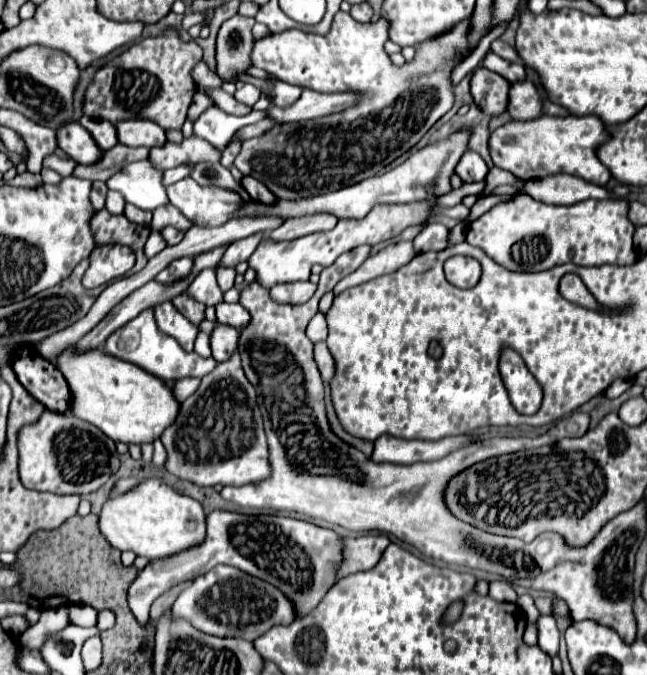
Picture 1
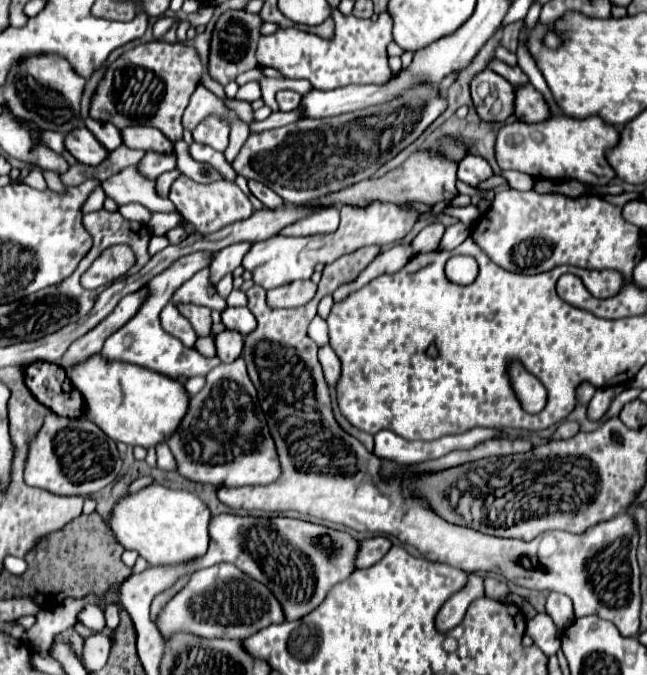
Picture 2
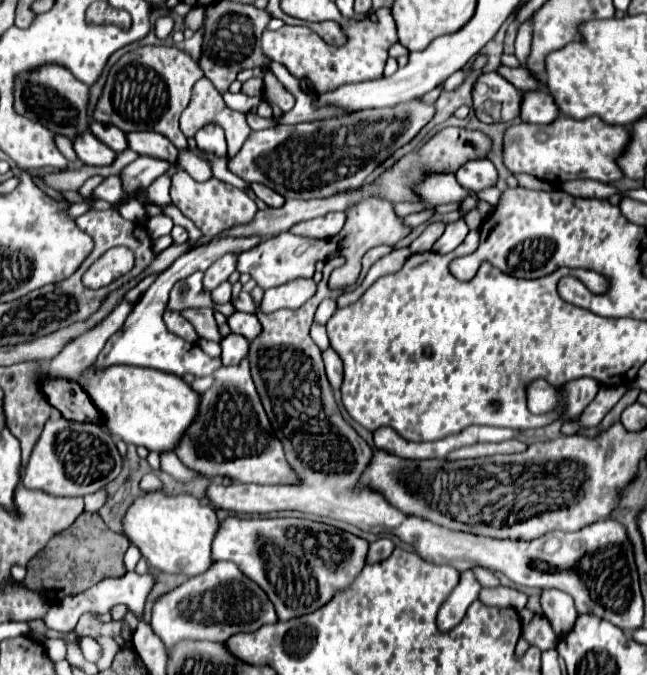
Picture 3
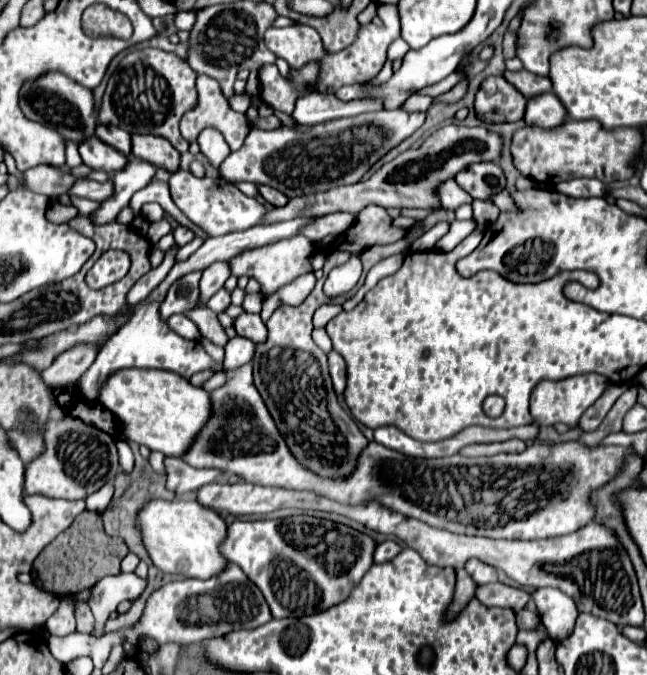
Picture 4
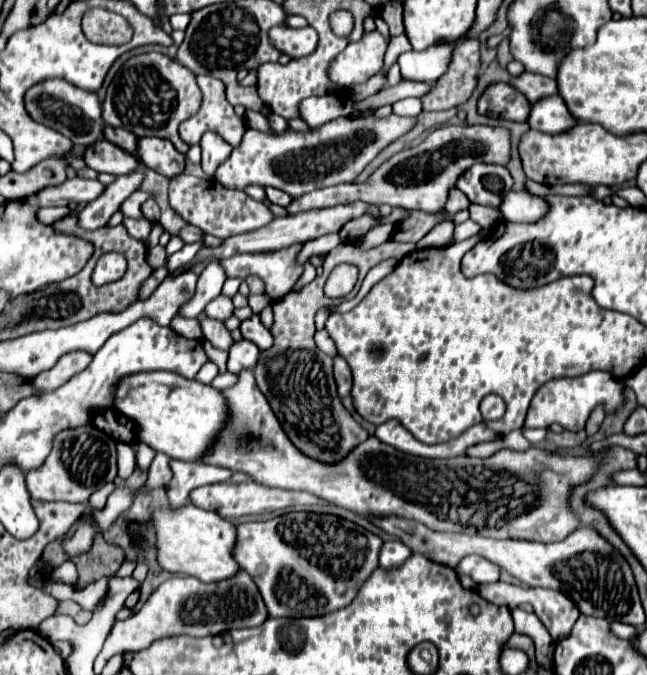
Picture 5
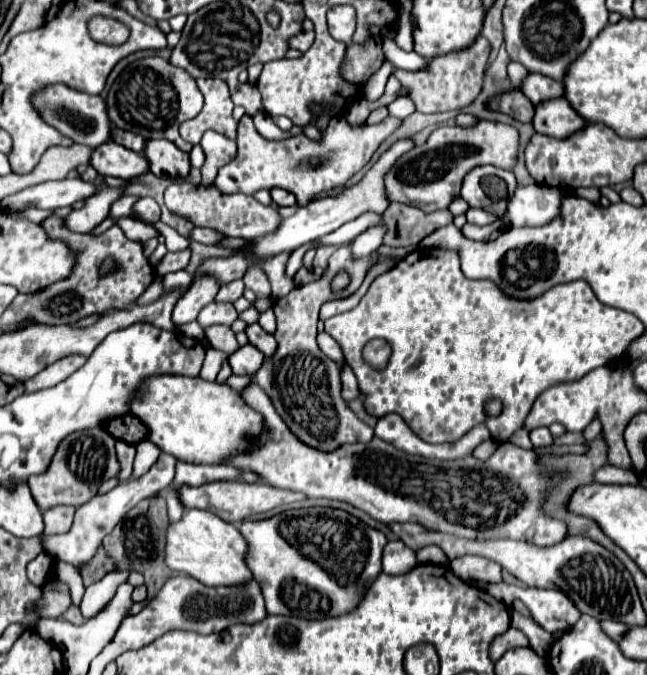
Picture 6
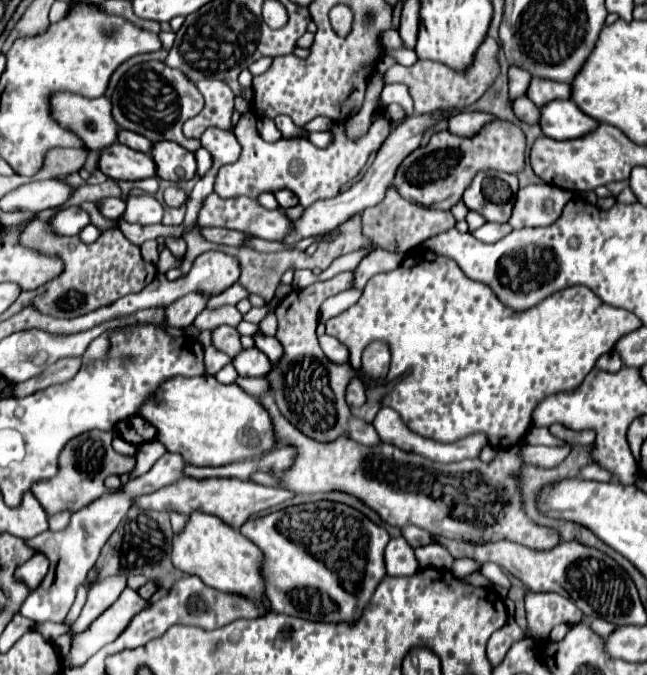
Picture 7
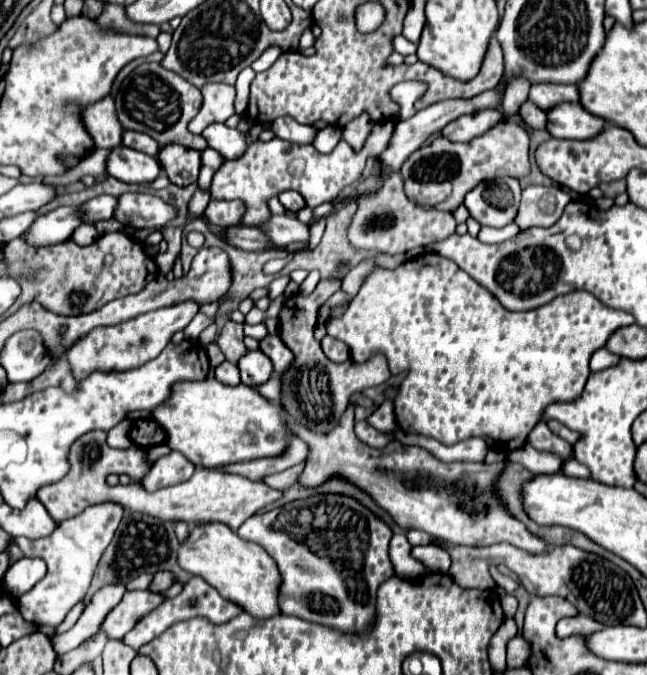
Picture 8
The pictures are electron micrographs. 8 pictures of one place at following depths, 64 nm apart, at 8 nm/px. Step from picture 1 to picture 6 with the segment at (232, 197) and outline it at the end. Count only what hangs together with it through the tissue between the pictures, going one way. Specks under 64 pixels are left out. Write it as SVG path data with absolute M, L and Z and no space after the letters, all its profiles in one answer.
M174 180L164 192L164 202L170 212L186 216L190 222L194 222L194 226L214 228L226 236L268 236L268 232L272 232L272 228L276 228L276 224L282 220L278 206L264 206L254 196L246 194L220 194L216 186L200 188L186 184L186 180Z

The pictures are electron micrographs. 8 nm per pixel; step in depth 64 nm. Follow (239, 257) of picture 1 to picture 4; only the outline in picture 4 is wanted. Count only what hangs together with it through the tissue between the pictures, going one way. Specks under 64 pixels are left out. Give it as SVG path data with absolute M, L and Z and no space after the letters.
M216 262L216 264L210 264L204 272L202 272L202 280L200 280L200 298L198 298L198 304L194 306L194 308L198 308L198 306L204 306L222 286L224 286L224 282L228 280L228 276L230 276L230 266L228 266L228 262Z

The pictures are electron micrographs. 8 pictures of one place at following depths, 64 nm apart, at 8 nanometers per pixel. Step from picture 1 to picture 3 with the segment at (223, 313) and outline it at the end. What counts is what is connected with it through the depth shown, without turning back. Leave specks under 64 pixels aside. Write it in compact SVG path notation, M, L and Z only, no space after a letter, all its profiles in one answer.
M234 312L228 318L228 324L230 324L234 334L240 334L248 340L254 340L260 334L260 328L262 328L258 316L256 314L246 314L246 312Z

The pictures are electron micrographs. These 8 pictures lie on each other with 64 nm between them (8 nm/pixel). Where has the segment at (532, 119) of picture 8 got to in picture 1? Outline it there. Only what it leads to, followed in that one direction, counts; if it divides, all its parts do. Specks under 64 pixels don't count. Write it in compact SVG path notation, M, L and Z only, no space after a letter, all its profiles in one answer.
M480 66L472 74L470 86L472 86L472 98L484 114L500 116L506 112L508 92L510 92L510 82L506 78Z

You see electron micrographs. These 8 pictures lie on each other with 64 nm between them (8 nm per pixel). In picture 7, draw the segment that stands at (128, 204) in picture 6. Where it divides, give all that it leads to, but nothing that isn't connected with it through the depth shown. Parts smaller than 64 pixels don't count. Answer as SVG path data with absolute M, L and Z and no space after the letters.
M102 198L102 200L96 202L96 206L98 206L100 214L104 218L110 218L110 220L118 220L122 216L124 208L126 208L122 198Z

